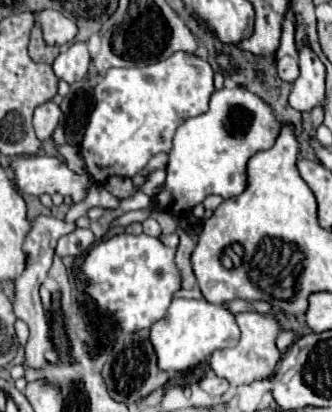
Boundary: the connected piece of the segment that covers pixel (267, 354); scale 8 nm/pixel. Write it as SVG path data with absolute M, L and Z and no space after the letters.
M256 312L236 314L236 320L238 320L238 328L240 328L238 344L234 348L224 348L224 350L214 352L208 360L208 364L216 376L226 378L232 386L242 386L242 384L250 384L256 380L264 380L274 372L278 360L282 358L280 350L276 348L276 336L280 332L280 324L276 318L260 316Z

